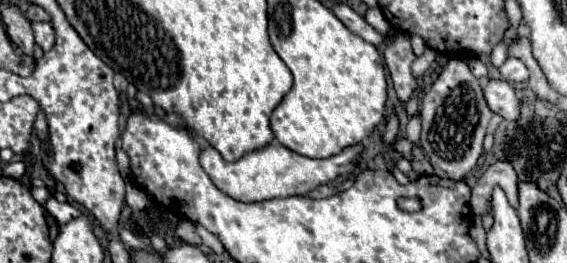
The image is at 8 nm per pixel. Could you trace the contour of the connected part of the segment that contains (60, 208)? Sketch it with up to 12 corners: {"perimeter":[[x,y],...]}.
{"perimeter":[[56,198],[44,204],[58,224],[78,218],[82,214],[70,202]]}

